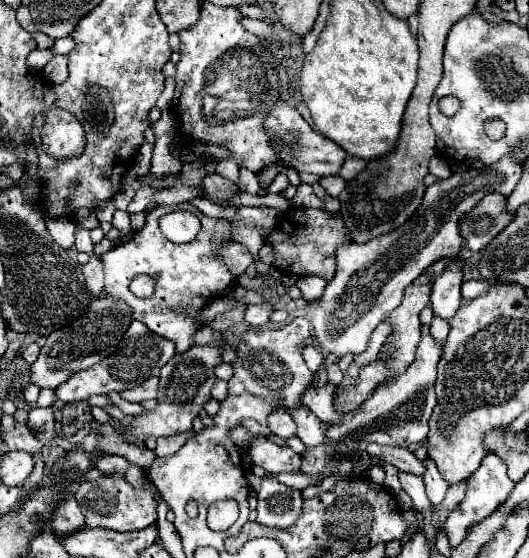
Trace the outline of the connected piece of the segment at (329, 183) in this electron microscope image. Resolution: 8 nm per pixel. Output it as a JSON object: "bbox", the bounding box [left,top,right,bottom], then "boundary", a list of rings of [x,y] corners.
{"bbox":[318,175,346,197],"boundary":[[[330,175],[330,177],[320,177],[318,181],[322,185],[322,189],[332,195],[332,197],[338,197],[340,191],[346,187],[346,181],[340,177],[340,175]]]}

